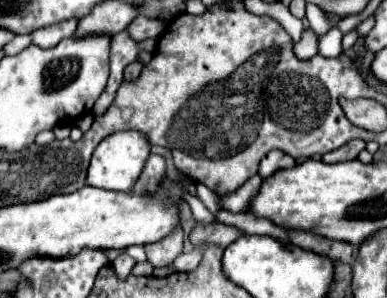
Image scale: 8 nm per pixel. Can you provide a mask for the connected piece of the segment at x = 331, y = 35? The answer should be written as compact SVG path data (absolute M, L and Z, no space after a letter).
M338 28L328 30L328 34L318 36L318 54L320 56L340 56L342 54L342 32Z

